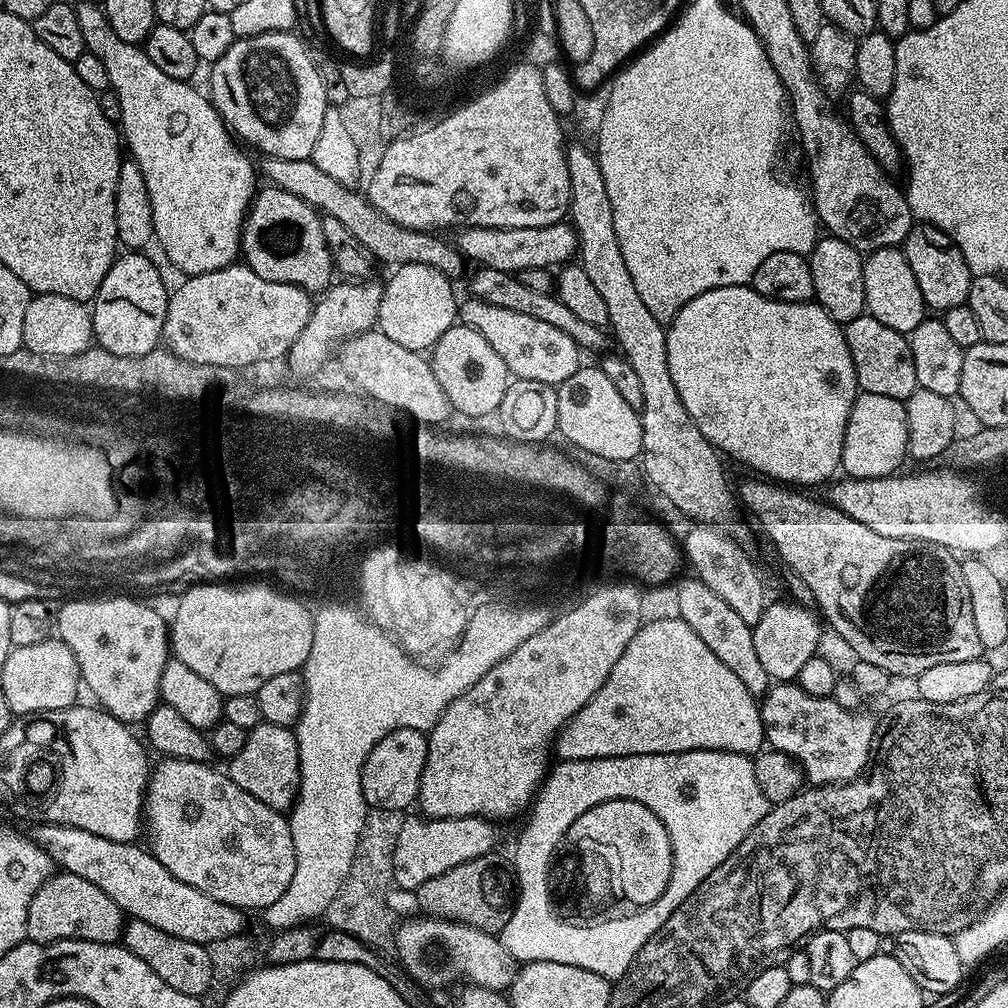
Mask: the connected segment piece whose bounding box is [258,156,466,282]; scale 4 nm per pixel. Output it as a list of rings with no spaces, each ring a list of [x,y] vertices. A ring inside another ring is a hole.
[[[264,156],[259,161],[258,168],[269,185],[274,188],[281,188],[298,198],[302,198],[310,207],[317,212],[330,218],[338,218],[362,246],[366,246],[369,257],[381,260],[384,264],[399,266],[401,264],[421,264],[422,266],[434,266],[449,280],[456,282],[464,272],[466,258],[456,247],[455,243],[439,240],[439,235],[432,232],[415,232],[412,228],[401,228],[390,218],[386,218],[377,208],[371,204],[367,195],[355,187],[334,182],[334,178],[329,178],[314,166],[312,159],[294,160],[284,158],[274,158]],[[264,171],[264,172],[263,172]],[[360,191],[360,192],[356,192]]]

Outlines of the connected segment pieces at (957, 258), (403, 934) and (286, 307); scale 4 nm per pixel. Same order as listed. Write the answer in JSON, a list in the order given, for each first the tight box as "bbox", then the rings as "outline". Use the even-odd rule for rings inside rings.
[{"bbox":[902,226,973,309],"outline":[[[931,226],[913,227],[902,245],[902,251],[908,260],[910,270],[914,270],[914,278],[929,309],[957,308],[967,301],[973,273],[964,261],[964,255],[961,254],[960,249],[940,229]]]},{"bbox":[395,914,518,992],"outline":[[[416,914],[413,920],[395,925],[396,952],[405,973],[423,986],[444,980],[468,980],[469,985],[504,992],[516,977],[518,961],[491,932],[469,924],[440,920],[437,916]]]},{"bbox":[163,262,314,370],"outline":[[[237,262],[229,266],[229,268],[223,268],[222,270],[214,270],[210,274],[190,276],[181,279],[181,281],[181,284],[178,285],[177,288],[173,287],[171,289],[168,297],[168,309],[166,310],[163,339],[174,355],[181,356],[183,359],[188,359],[190,362],[209,363],[213,366],[228,366],[237,370],[244,370],[244,368],[250,367],[251,364],[264,364],[267,360],[283,361],[285,357],[287,357],[289,350],[294,346],[298,334],[302,334],[306,322],[312,316],[314,300],[305,288],[290,286],[282,282],[266,282],[266,278],[258,278],[258,274],[254,274],[254,270],[250,270],[247,264],[243,262]]]}]

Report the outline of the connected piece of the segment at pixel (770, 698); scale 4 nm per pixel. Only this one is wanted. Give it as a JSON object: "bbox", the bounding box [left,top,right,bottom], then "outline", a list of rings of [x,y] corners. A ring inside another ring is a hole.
{"bbox":[759,682,876,786],"outline":[[[796,682],[773,683],[762,696],[759,705],[767,747],[795,760],[809,785],[835,786],[846,784],[857,779],[869,767],[870,757],[874,752],[872,739],[876,736],[876,720],[870,713],[864,712],[865,710],[843,708],[833,698],[806,694],[806,690],[802,690],[799,683]]]}

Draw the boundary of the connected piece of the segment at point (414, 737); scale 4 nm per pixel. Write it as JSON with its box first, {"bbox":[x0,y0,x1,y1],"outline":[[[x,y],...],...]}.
{"bbox":[362,728,428,812],"outline":[[[399,728],[382,738],[370,750],[362,770],[362,794],[369,809],[404,812],[417,803],[420,779],[426,766],[428,737],[413,728]]]}

